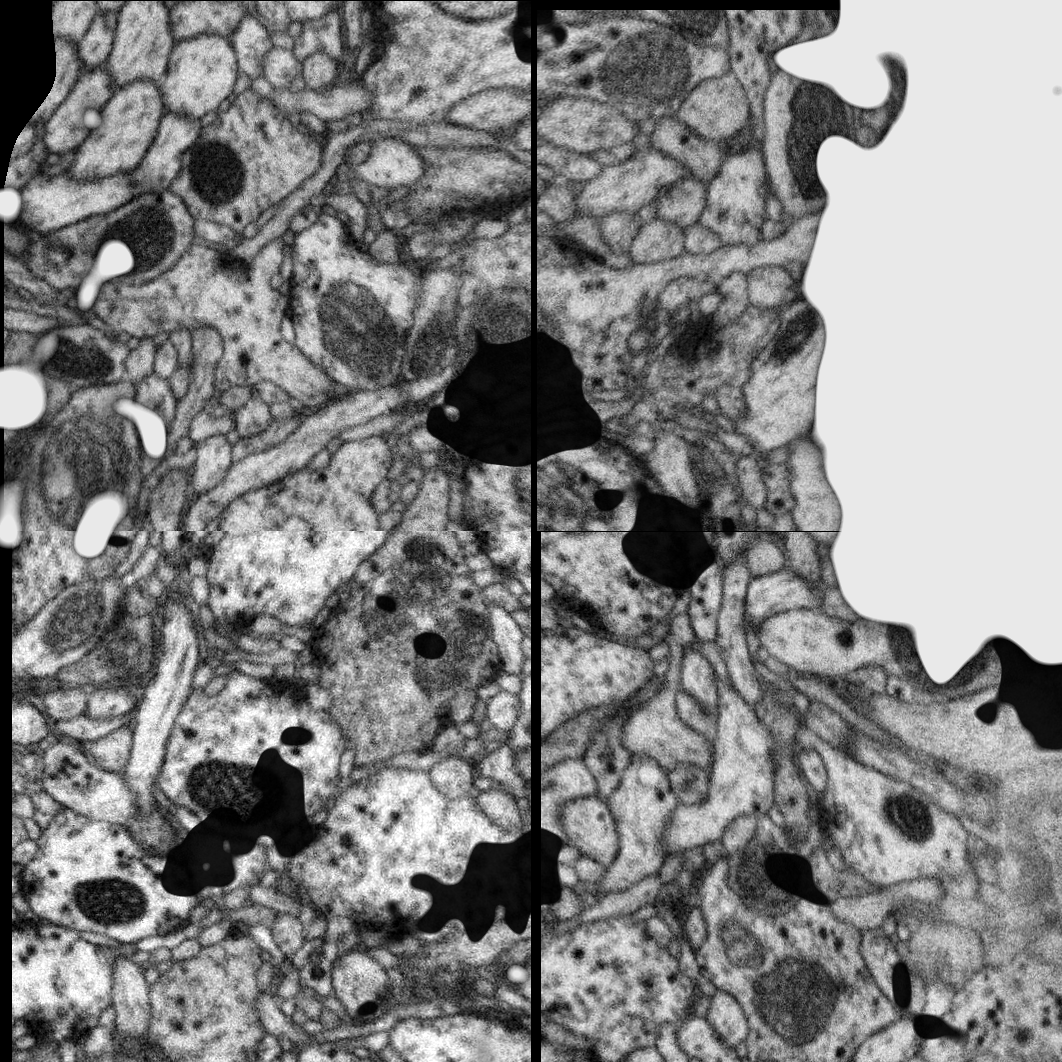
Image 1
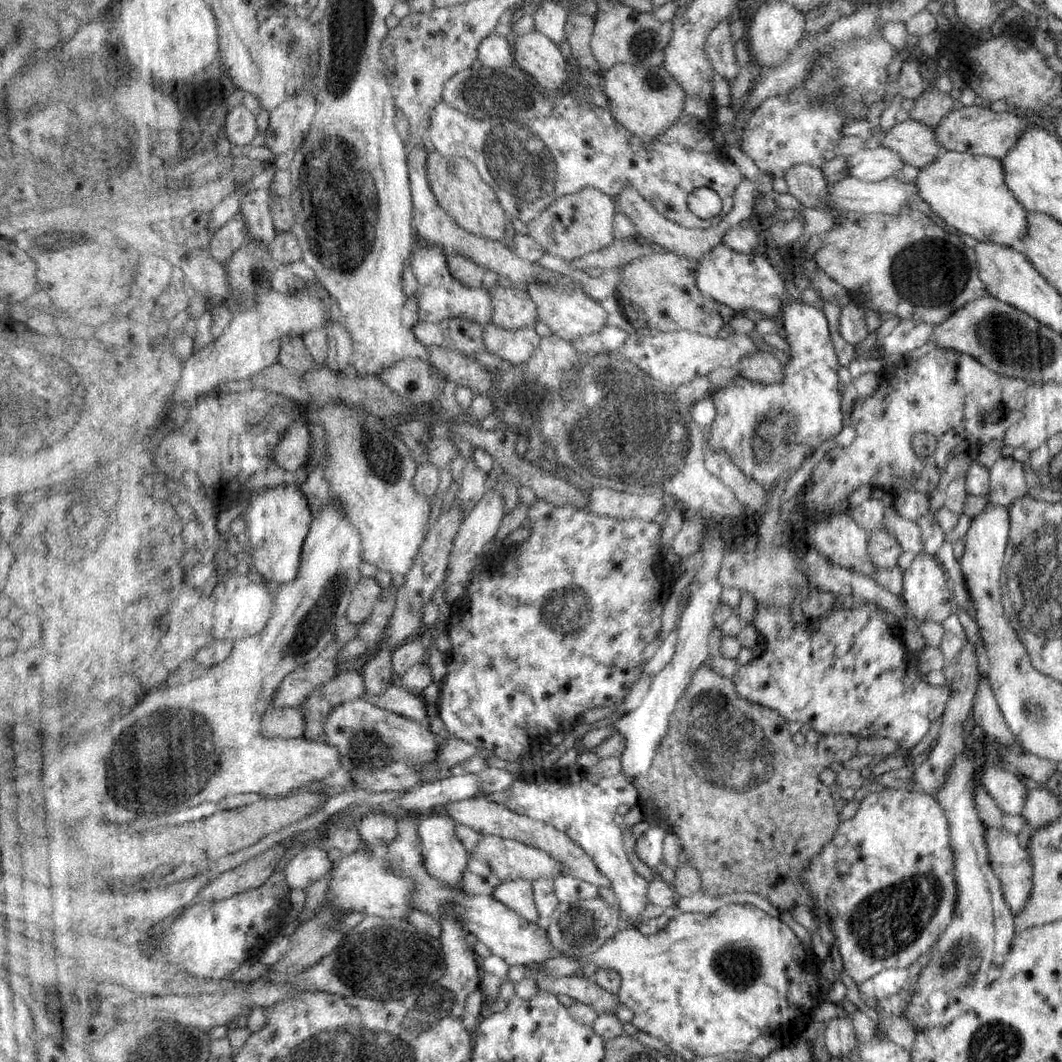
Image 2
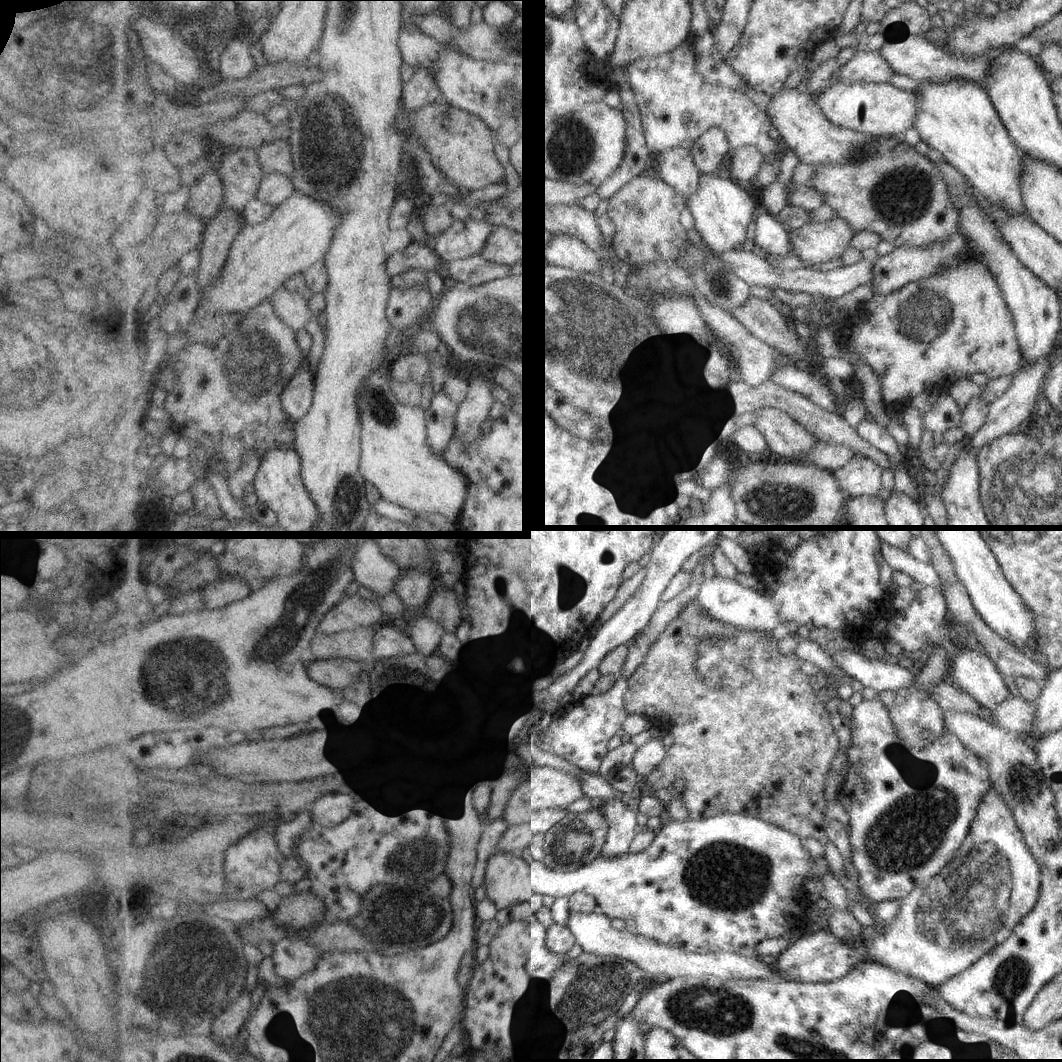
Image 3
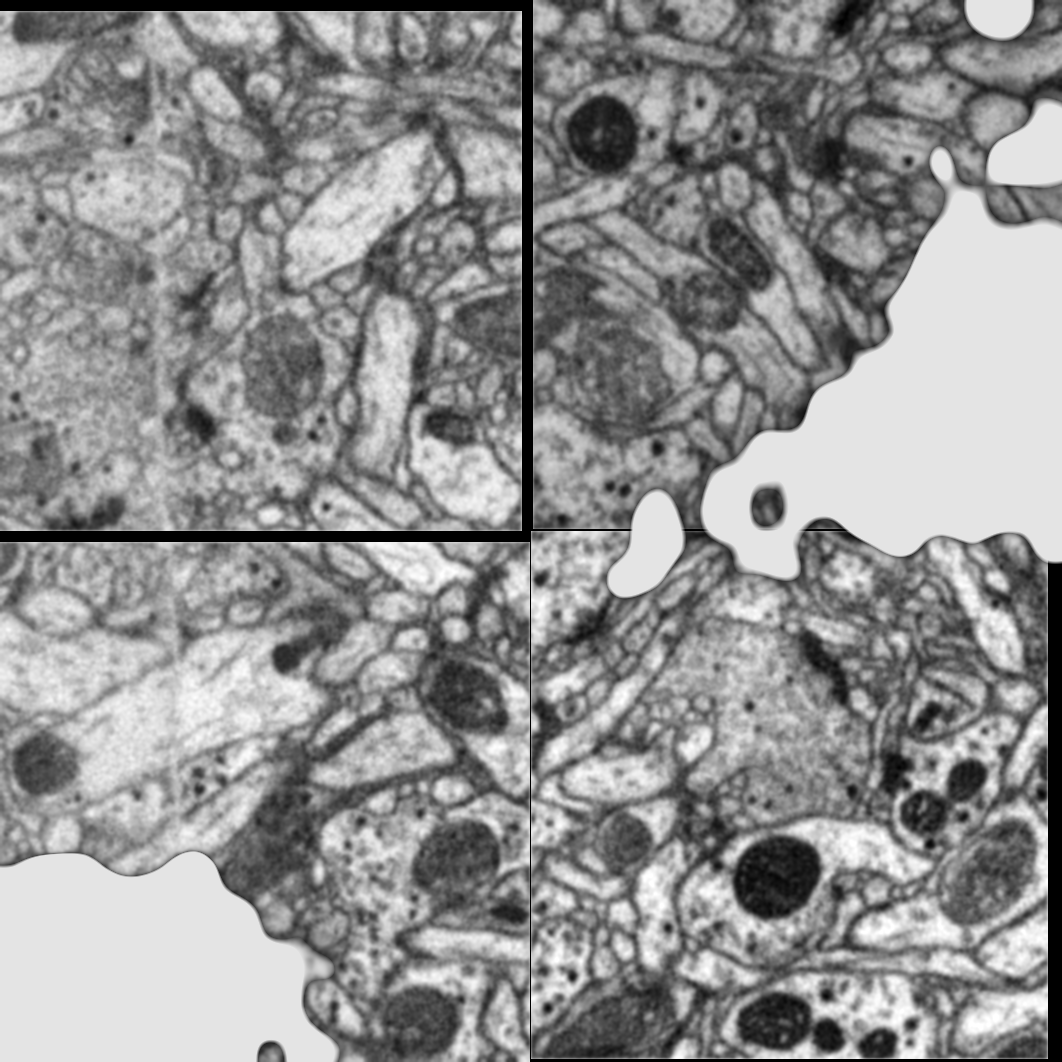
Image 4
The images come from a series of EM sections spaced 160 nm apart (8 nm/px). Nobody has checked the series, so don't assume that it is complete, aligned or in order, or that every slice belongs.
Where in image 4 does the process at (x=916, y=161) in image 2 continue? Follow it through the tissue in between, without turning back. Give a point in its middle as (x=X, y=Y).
(x=1018, y=66)

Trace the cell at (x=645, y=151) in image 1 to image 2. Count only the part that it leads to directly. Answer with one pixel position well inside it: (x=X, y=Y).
(x=570, y=313)

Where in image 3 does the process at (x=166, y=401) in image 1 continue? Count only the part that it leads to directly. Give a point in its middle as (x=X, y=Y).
(x=997, y=602)

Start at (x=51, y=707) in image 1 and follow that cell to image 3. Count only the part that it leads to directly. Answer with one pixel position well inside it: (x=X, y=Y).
(x=1018, y=716)

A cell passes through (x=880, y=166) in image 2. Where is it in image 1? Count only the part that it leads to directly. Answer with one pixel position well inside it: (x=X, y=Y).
(x=277, y=67)

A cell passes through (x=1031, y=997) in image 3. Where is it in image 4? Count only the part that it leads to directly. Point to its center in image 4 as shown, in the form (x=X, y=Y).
(x=1017, y=952)

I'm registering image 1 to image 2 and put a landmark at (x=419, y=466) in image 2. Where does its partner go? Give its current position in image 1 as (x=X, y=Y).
(x=732, y=372)

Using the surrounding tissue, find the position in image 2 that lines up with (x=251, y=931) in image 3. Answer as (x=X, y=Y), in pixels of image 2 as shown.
(x=220, y=1008)

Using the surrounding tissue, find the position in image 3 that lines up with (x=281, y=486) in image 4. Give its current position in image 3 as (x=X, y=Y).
(x=244, y=483)

